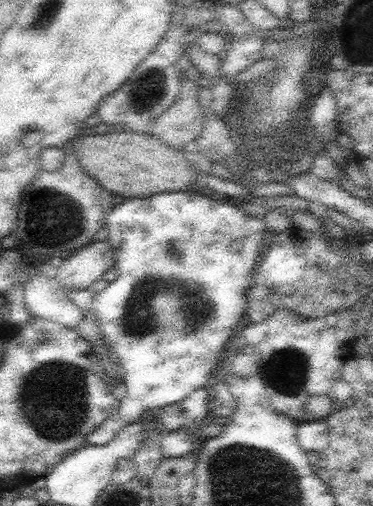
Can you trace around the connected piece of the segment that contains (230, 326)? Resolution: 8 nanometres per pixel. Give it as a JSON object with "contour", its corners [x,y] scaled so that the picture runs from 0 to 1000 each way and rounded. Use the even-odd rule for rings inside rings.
{"contour":[[[544,375],[531,379],[475,377],[429,381],[402,389],[381,389],[381,393],[343,393],[332,397],[322,409],[308,409],[300,421],[290,425],[284,451],[292,455],[287,474],[298,480],[308,504],[308,530],[319,543],[311,553],[290,557],[284,569],[268,579],[247,571],[193,571],[182,575],[182,585],[214,613],[223,617],[252,619],[263,625],[265,658],[276,662],[282,682],[314,711],[324,731],[332,735],[330,749],[335,753],[340,781],[322,794],[316,816],[295,824],[290,832],[247,854],[241,864],[228,868],[228,879],[284,879],[284,874],[300,872],[306,862],[338,840],[375,830],[375,822],[394,810],[437,808],[445,802],[477,798],[496,791],[509,779],[525,775],[542,765],[558,763],[558,755],[571,747],[574,731],[582,729],[595,692],[614,680],[614,674],[633,662],[635,654],[660,632],[660,611],[665,599],[665,581],[678,565],[678,549],[697,518],[697,484],[702,472],[727,460],[713,449],[713,441],[692,429],[665,425],[660,413],[627,405],[611,397],[611,389],[552,387]]]}

